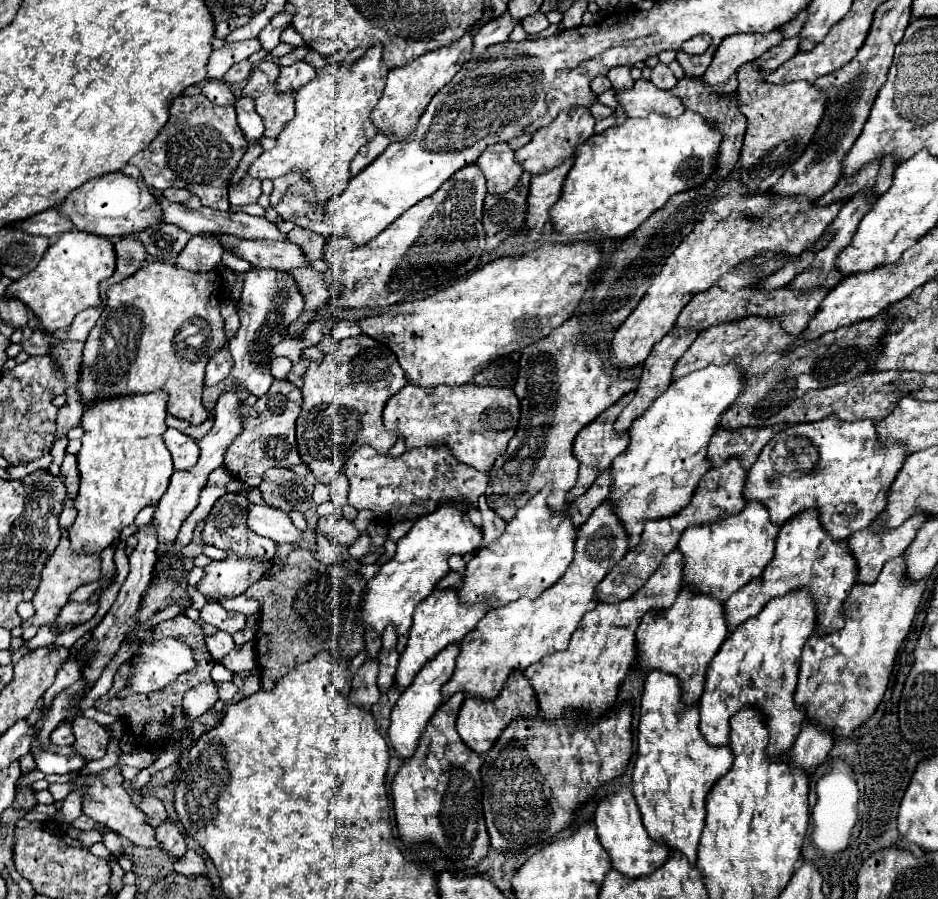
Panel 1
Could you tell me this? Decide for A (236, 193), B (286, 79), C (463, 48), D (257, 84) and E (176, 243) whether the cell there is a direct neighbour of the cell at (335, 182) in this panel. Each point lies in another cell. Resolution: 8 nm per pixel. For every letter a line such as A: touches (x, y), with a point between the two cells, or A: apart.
A: touches (253, 177)
B: touches (307, 82)
C: touches (377, 102)
D: touches (290, 119)
E: apart

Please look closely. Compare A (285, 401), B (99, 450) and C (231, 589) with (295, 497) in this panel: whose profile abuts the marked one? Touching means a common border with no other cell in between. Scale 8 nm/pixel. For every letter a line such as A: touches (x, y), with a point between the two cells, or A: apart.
A: touches (271, 468)
B: apart
C: apart

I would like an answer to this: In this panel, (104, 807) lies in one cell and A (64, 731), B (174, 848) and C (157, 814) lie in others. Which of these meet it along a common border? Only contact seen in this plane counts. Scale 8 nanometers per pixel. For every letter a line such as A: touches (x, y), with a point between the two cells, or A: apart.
A: apart
B: touches (158, 839)
C: touches (146, 816)

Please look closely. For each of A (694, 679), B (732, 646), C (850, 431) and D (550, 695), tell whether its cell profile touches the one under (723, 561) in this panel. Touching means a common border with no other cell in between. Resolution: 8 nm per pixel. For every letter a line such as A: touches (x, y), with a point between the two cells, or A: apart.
A: touches (706, 591)
B: apart
C: touches (767, 510)
D: touches (683, 563)

